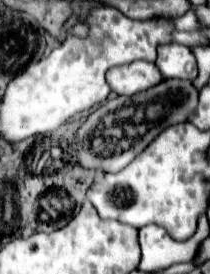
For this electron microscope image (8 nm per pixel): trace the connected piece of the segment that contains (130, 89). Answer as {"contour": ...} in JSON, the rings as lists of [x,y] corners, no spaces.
{"contour":[[[133,61],[107,71],[107,83],[117,95],[135,95],[151,85],[157,85],[161,79],[159,69],[155,69],[151,61]]]}

